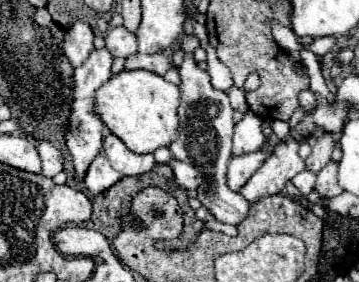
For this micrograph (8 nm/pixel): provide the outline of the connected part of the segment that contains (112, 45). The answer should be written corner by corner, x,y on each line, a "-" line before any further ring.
124,26
112,28
112,30
106,34
106,48
112,52
112,56
128,58
128,56
132,56
132,54
138,52
136,36
134,36
132,32
128,32

